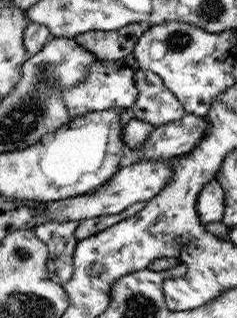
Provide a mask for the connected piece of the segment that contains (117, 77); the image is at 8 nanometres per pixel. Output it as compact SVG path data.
M133 53L120 61L97 59L91 65L87 79L79 81L77 87L66 89L63 93L63 100L66 101L71 119L80 117L85 113L105 111L110 107L123 109L134 105L137 101L138 90L133 82L133 75L139 68Z

